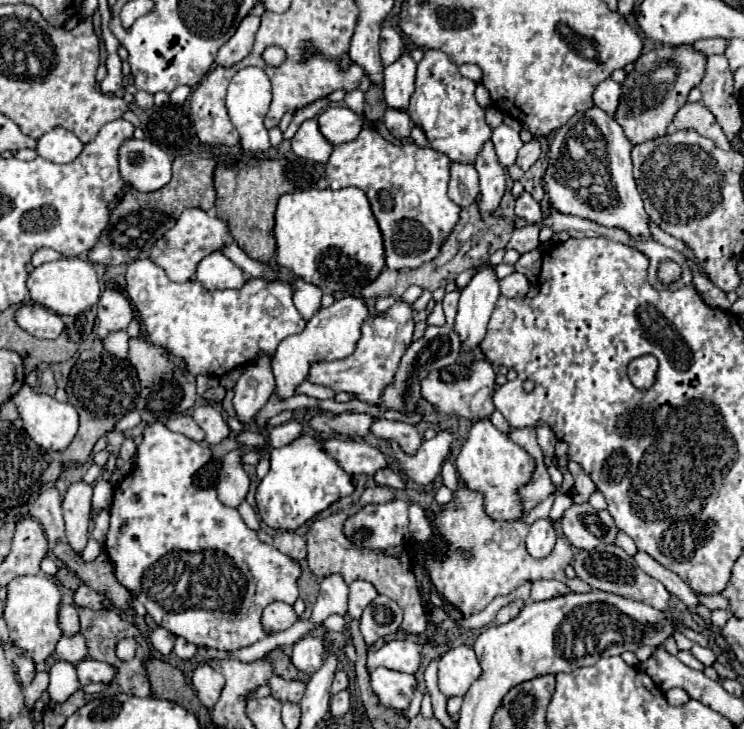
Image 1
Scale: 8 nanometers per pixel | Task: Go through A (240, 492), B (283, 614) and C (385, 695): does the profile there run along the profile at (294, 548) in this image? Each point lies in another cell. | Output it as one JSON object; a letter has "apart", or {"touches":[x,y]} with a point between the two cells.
{"A":"apart","B":"apart","C":"apart"}

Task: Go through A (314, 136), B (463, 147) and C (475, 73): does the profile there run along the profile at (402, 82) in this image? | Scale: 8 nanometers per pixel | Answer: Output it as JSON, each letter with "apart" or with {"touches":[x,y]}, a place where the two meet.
{"A":"apart","B":{"touches":[413,87]},"C":"apart"}

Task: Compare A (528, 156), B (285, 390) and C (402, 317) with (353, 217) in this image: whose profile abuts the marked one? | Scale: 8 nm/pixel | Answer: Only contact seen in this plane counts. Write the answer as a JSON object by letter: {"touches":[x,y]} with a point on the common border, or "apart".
{"A":"apart","B":{"touches":[349,293]},"C":"apart"}

